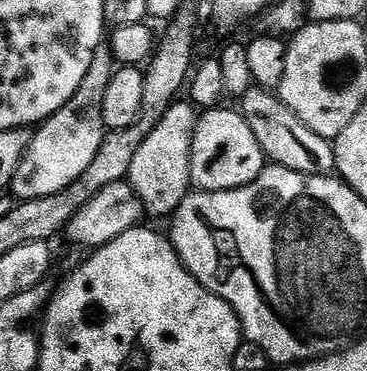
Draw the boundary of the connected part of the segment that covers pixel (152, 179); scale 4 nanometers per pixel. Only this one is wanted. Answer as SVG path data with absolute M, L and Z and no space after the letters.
M176 100L169 112L165 112L161 124L157 124L157 128L153 128L153 132L145 136L145 144L137 148L133 164L129 164L126 181L131 183L133 192L141 200L144 211L150 217L152 214L155 218L170 219L175 209L192 193L191 153L193 132L199 119L196 107L190 101Z

